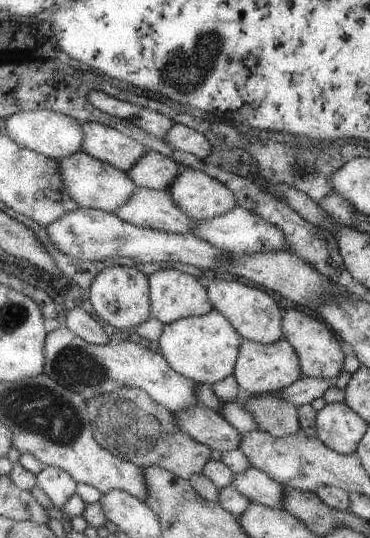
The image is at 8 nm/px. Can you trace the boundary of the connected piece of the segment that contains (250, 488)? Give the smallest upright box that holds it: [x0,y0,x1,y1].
[230,466,284,508]

